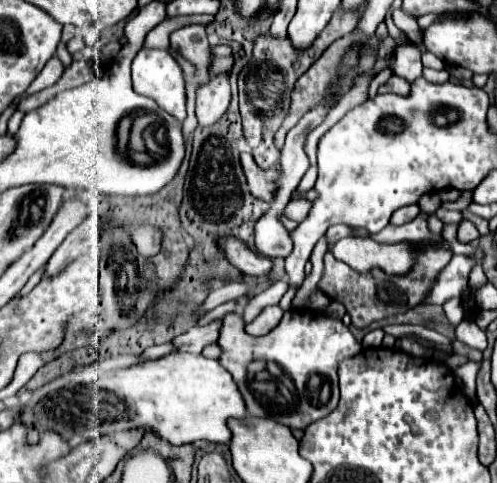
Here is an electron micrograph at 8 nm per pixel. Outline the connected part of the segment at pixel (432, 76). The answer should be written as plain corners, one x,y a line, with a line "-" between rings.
424,68
422,76
430,82
436,82
436,84
442,84
448,80
448,72
446,70
432,70
432,68

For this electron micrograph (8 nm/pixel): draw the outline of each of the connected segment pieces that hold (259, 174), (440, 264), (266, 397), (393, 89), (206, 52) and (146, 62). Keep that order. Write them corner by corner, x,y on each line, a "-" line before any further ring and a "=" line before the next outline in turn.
242,152
242,166
244,166
244,174
248,178
248,186
250,186
250,192
260,198
260,200
266,200
266,202
272,202
274,198
274,188
276,188
276,172
274,168
272,170
262,170
256,166
254,158
248,154
248,152
=
426,250
422,258
418,258
418,264
412,272
406,276
388,276
382,270
370,270
368,274
358,274
350,266
342,264
340,260
324,260
324,274
318,282
318,288
328,294
332,300
338,300
346,306
348,314
352,316
352,326
366,328
372,322
384,320
388,316
404,314
418,304
422,304
422,298
426,298
426,290
430,290
430,282
438,278
438,274
444,270
444,266
450,262
452,252
444,250
=
290,308
288,312
284,312
280,324
270,334
260,338
250,336
244,330
244,322
238,312
226,314
222,318
218,344
222,346
222,358
218,358
218,362
226,370
230,370
234,382
238,382
238,390
242,390
242,398
246,402
248,414
256,418
272,418
288,428
298,428
298,430
304,430
308,424
328,416
336,408
338,364
362,350
362,346
356,342
352,332
338,318
326,316
322,312
312,312
308,308
=
393,74
386,84
382,84
378,88
379,94
386,94
386,93
395,93
399,95
406,96
410,92
410,84
404,78
401,78
395,74
=
190,24
190,26
174,30
170,34
170,46
194,64
198,86
204,86
206,82
210,82
212,46
206,40
206,26
=
142,48
134,62
132,62
132,86
138,94
150,96
158,102
160,108
164,108
168,114
178,118
180,122
186,118
186,94
184,94
184,74
178,62
166,52
166,50
154,50
154,48

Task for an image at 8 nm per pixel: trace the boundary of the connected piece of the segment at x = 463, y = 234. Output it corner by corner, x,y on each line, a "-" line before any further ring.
462,220
462,222
458,224
458,234
456,234
458,242
462,242
462,244
470,244
470,242
474,242
478,236
480,236
480,234
478,234
478,230
476,230
476,226
474,226
472,222

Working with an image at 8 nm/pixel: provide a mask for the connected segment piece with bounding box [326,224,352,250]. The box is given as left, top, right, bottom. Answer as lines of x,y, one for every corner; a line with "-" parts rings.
336,224
336,226
330,226
326,230
326,240
328,240
328,250
330,246
334,246
334,242
338,242
338,238
346,238
346,236
352,236
352,228
346,226
346,224

